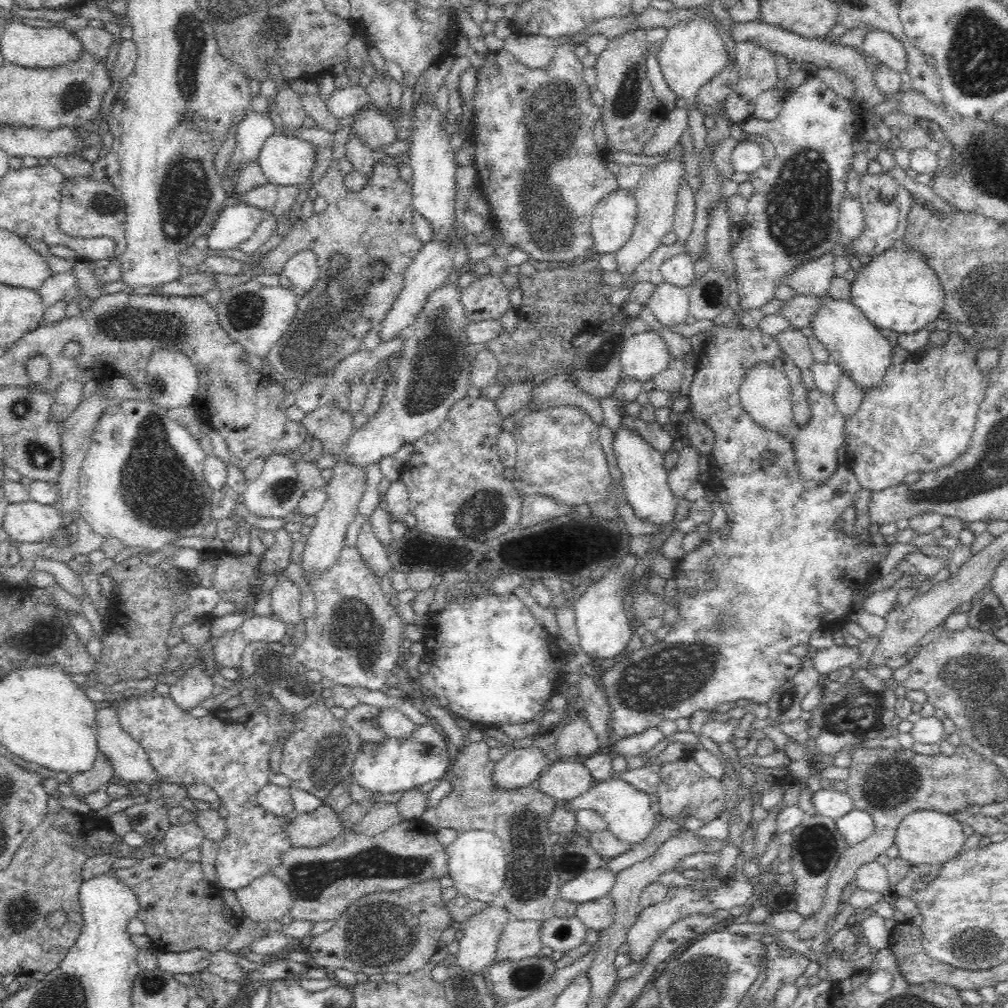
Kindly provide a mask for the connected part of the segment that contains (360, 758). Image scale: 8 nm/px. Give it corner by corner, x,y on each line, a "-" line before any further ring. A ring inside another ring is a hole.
425,725
407,740
390,739
387,736
387,740
380,745
361,744
347,777
362,788
378,794
406,792
432,780
442,781
448,777
450,770
449,746
445,738
439,729

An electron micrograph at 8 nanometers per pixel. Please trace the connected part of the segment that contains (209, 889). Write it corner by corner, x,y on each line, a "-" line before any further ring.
150,855
133,867
118,868
115,874
135,892
138,901
135,916
144,923
145,934
156,952
202,949
219,953
220,970
216,970
219,978
229,982
240,982
245,978
247,972
238,965
236,952
226,949
226,944
238,930
239,918
226,905
219,889
204,877
200,861

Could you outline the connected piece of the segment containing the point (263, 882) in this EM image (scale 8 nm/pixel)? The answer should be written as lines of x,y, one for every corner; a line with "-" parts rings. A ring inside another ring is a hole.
264,874
252,880
252,884
235,891
236,898
242,907
242,916
252,922
278,922
289,916
292,908
292,895
289,888
279,877

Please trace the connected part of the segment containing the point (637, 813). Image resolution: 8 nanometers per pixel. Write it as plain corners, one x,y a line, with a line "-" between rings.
611,779
590,787
584,794
580,794
572,800
560,800
557,803
566,805
574,811
588,809
597,812
604,819
607,830
616,836
617,840
636,846
636,844
642,844
656,826
655,814
652,811
652,800
653,796
647,792
642,792
642,790
632,787
621,779

